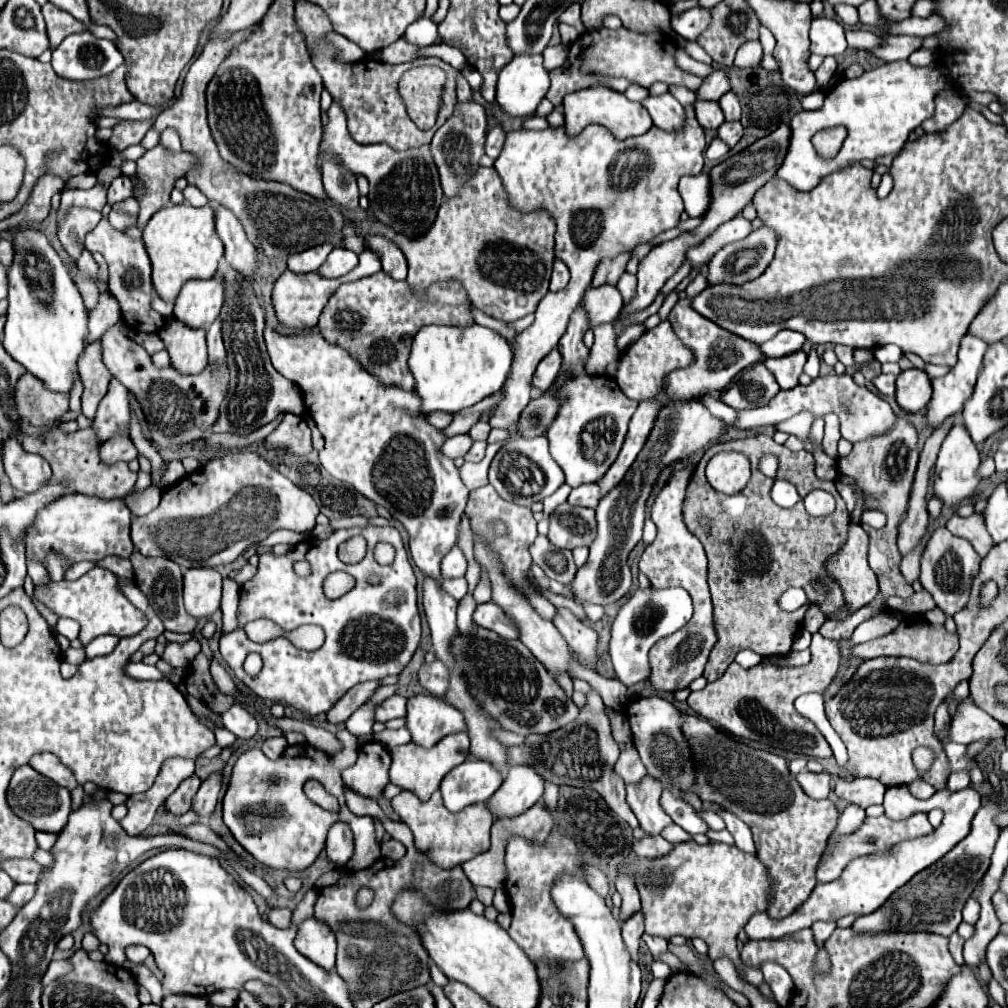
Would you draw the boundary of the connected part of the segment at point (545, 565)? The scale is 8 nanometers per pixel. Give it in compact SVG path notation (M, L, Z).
M540 536L530 546L532 560L544 570L544 574L558 582L572 582L576 574L576 566L570 550L556 548L546 536Z

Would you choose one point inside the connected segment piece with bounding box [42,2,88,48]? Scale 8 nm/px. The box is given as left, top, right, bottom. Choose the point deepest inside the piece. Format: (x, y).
(60, 24)

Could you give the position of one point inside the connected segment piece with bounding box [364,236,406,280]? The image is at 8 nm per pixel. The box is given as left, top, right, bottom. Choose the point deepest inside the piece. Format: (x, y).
(393, 263)

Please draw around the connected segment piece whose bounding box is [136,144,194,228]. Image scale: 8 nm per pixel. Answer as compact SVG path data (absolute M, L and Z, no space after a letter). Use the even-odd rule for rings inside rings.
M158 144L152 150L146 150L146 154L138 158L136 166L136 176L144 184L144 194L136 198L140 206L138 228L144 228L152 214L170 202L174 182L194 166L194 156L188 152L170 152Z

